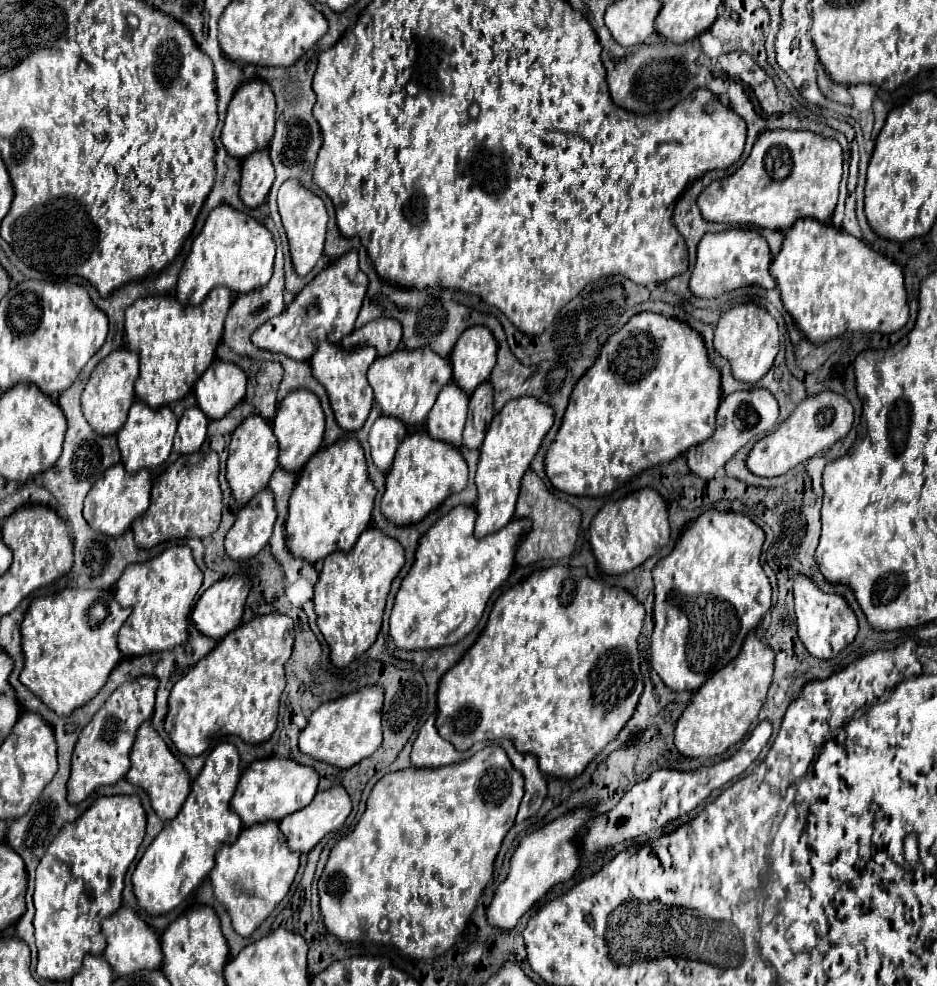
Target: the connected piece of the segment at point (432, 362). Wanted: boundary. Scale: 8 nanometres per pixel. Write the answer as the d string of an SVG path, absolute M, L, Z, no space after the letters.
M397 350L385 358L377 358L367 372L369 384L375 392L375 402L385 416L401 418L401 422L415 426L427 420L441 388L451 382L453 372L449 360L441 358L433 350Z

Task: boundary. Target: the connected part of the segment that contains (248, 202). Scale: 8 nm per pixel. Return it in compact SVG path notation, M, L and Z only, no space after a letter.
M257 150L241 162L241 190L239 196L245 206L257 208L265 202L275 180L275 168L267 150Z

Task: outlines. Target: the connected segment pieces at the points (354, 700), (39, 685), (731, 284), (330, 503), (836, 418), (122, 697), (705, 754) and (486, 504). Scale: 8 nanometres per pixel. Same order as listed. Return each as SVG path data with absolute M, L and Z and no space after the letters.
M365 686L345 698L321 704L299 736L299 750L337 768L355 766L381 746L381 706L383 690L377 686Z
M67 588L53 598L35 598L21 622L25 664L19 680L53 712L69 716L105 686L109 672L121 660L117 634L129 614L131 610L119 606L109 590Z
M725 230L705 234L697 248L697 262L689 280L689 290L697 298L719 298L723 292L731 292L743 286L761 286L765 290L775 288L775 278L769 274L771 252L767 240L755 230Z
M355 438L339 440L339 442L331 444L329 448L319 450L301 470L297 486L289 498L289 516L285 522L285 544L287 544L289 552L295 558L303 558L303 560L315 564L335 550L343 550L343 552L351 550L353 544L357 542L359 534L371 522L373 500L375 500L375 486L371 484L369 474L367 474L363 448Z
M829 390L819 392L797 404L793 414L777 430L765 434L759 442L755 442L751 452L747 454L745 464L755 476L769 478L781 476L791 468L795 468L797 464L809 460L811 456L829 450L837 440L849 434L851 424L853 424L853 406L849 404L849 400L837 392Z
M139 676L131 682L125 682L107 698L101 710L81 730L71 758L71 778L67 782L69 804L83 802L99 786L115 784L129 772L131 768L129 754L135 742L135 732L145 720L153 716L155 690L157 690L157 678L153 676Z
M755 632L749 634L737 658L713 674L713 678L709 678L709 682L697 690L693 702L679 716L673 740L679 754L685 758L713 758L741 742L765 702L769 684L773 680L773 668L773 650L763 640L759 640Z
M533 396L515 398L513 402L507 402L505 408L495 414L485 442L481 446L481 458L477 466L477 522L475 522L475 536L485 538L487 534L493 534L501 530L515 514L515 502L521 486L521 478L527 472L531 460L535 458L543 436L553 426L553 408L545 406Z

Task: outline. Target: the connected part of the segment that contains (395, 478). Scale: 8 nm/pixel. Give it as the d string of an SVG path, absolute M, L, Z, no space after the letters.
M409 434L409 438L405 438L397 448L397 458L387 474L381 512L397 526L415 524L437 508L449 494L461 492L467 484L467 472L465 458L453 446L431 440L427 434Z

